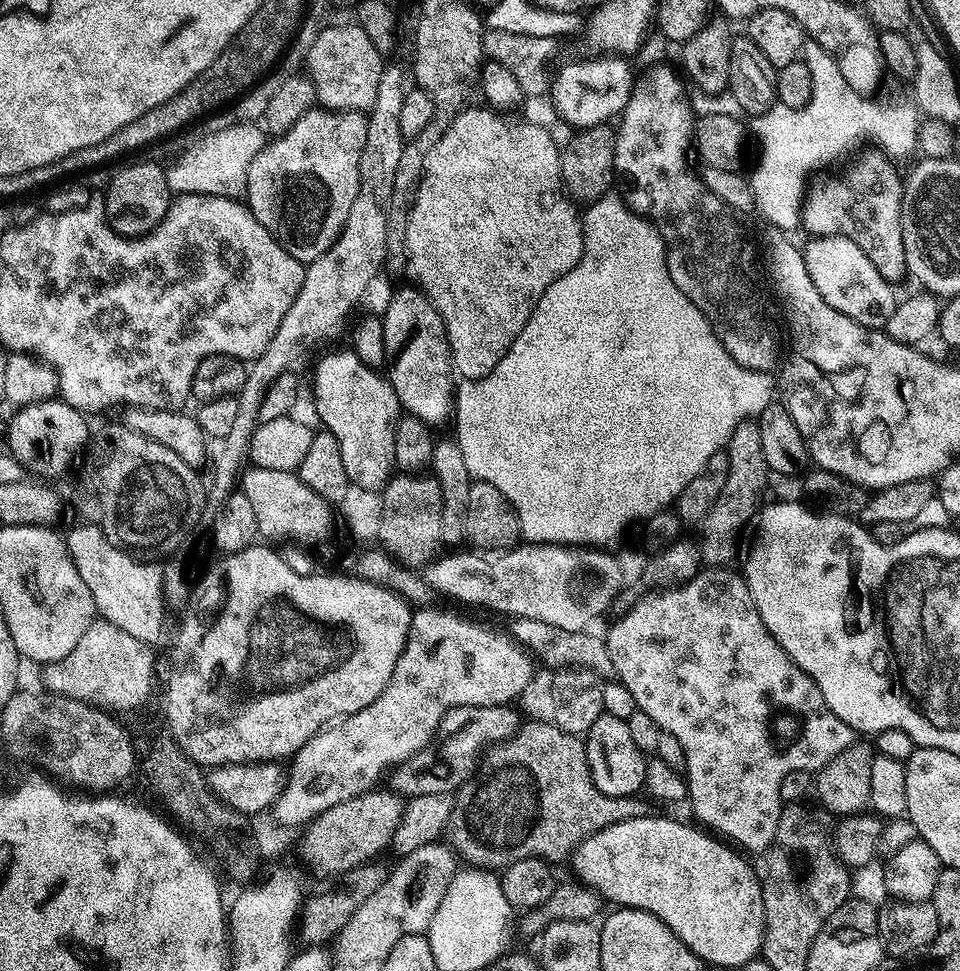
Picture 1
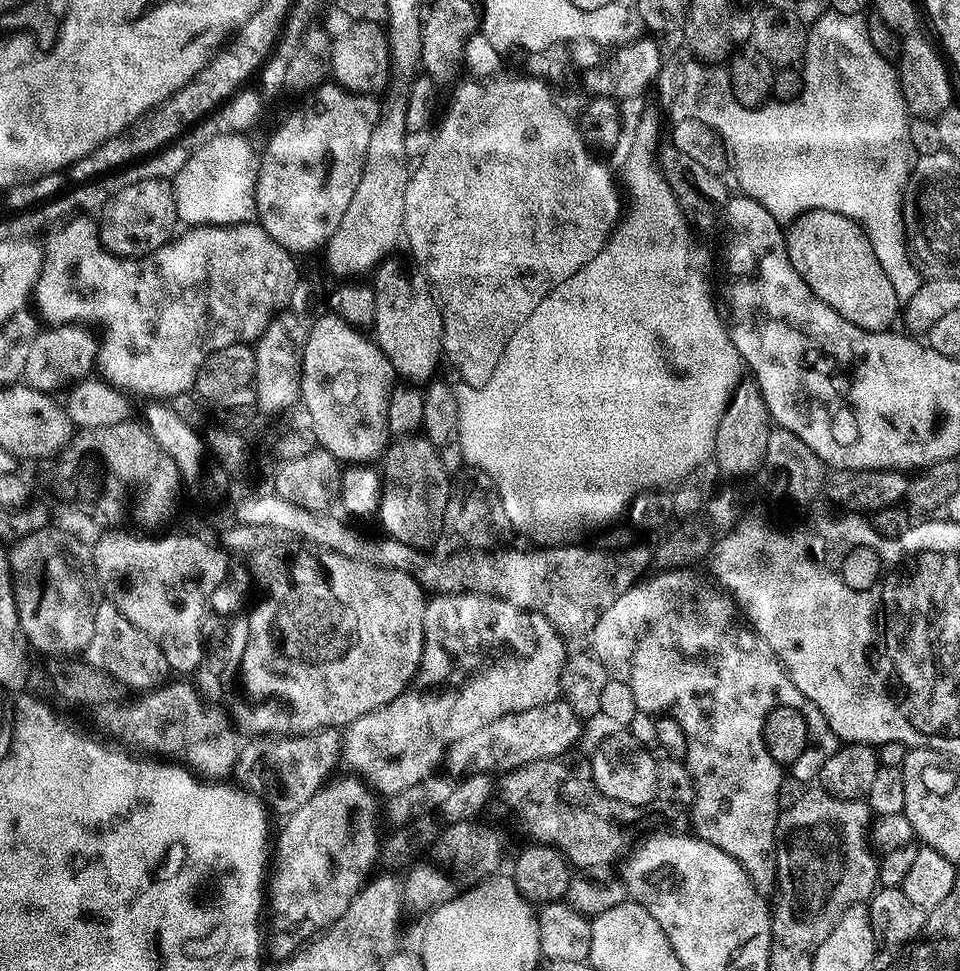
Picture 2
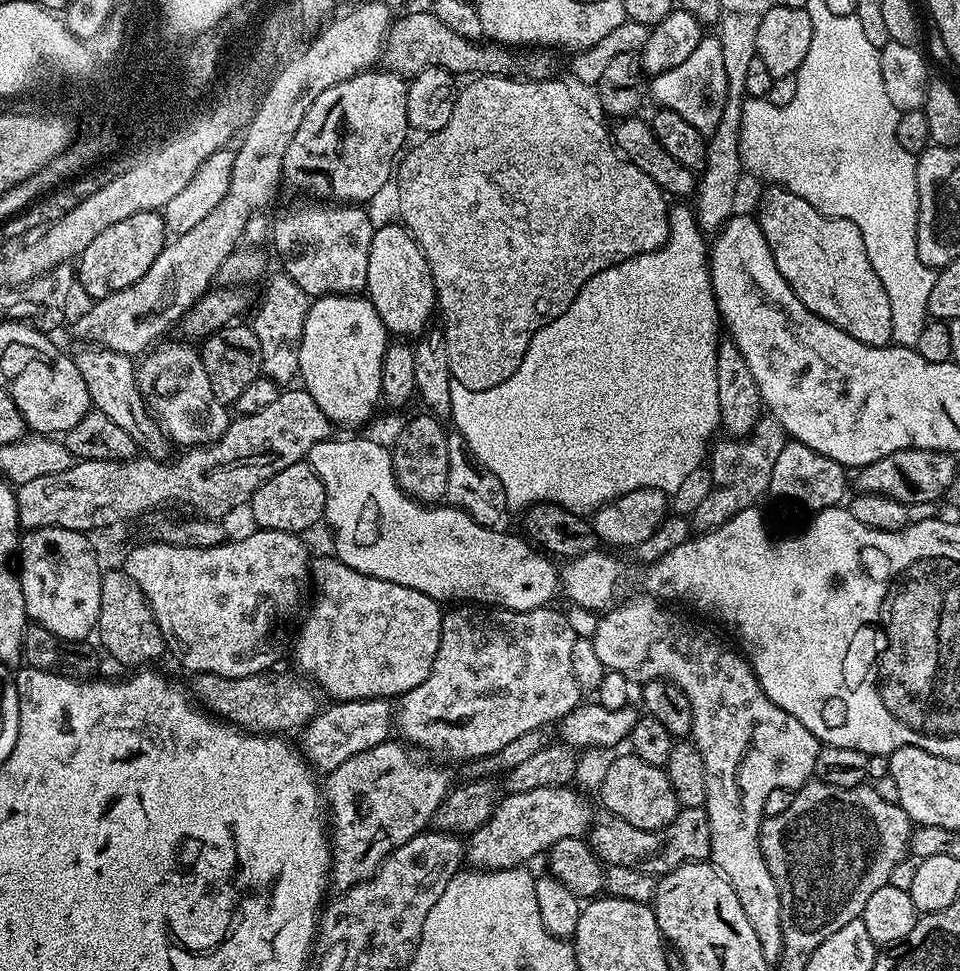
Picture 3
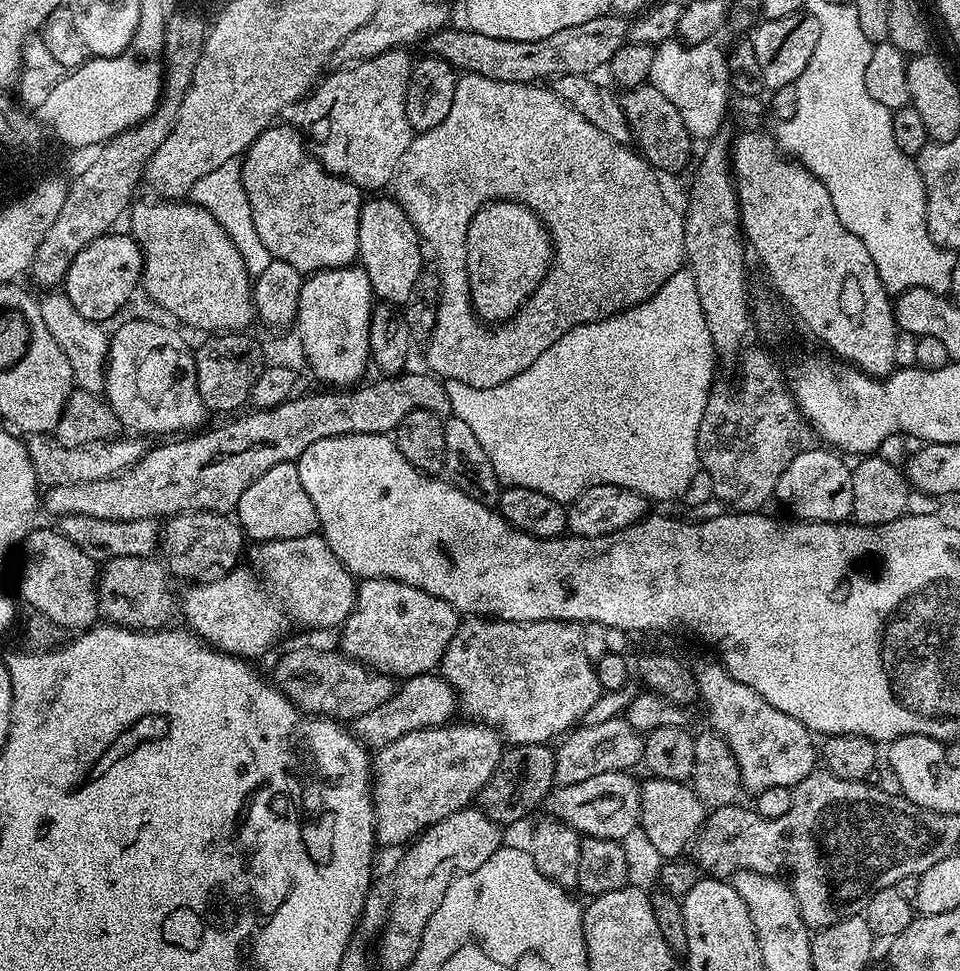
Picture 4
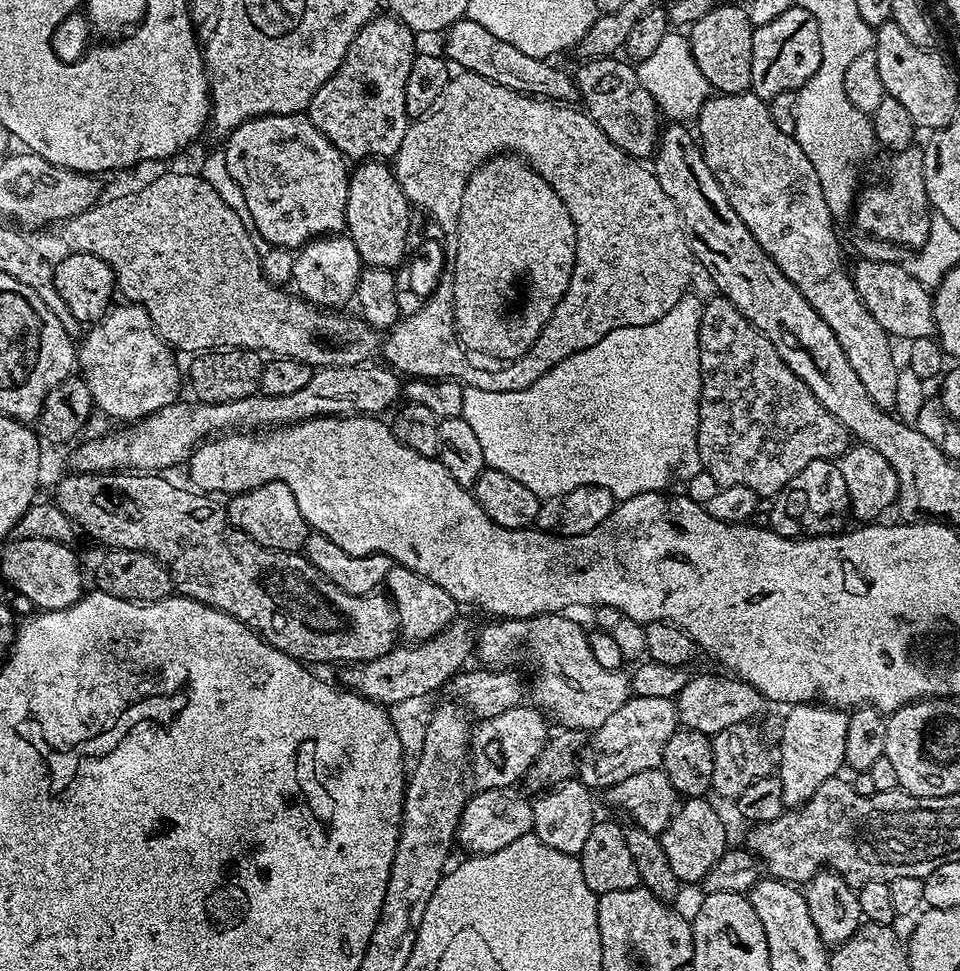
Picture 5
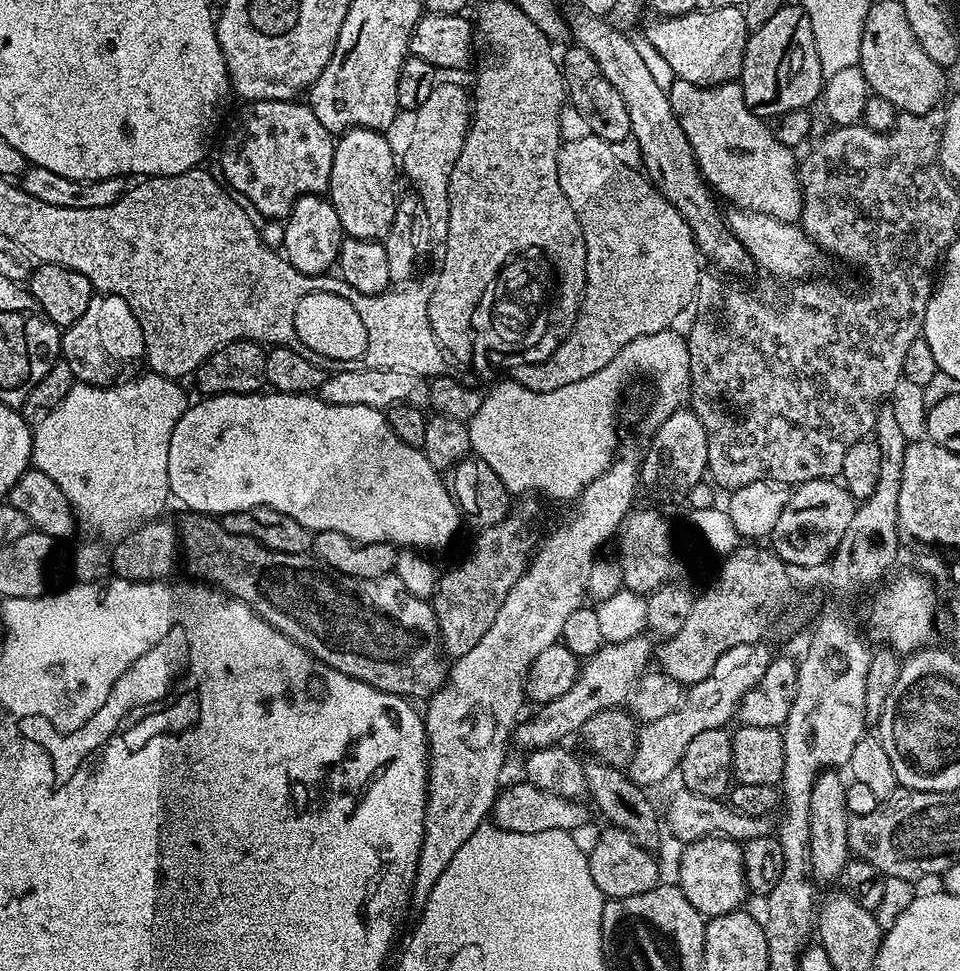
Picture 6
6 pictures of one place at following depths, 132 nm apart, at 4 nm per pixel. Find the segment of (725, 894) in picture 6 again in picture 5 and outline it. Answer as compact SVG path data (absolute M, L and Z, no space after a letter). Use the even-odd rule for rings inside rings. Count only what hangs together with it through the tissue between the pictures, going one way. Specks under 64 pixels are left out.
M708 798L685 799L672 815L672 821L659 835L662 850L666 850L666 859L684 886L699 885L710 866L714 866L714 862L718 862L730 847L724 820L716 813L716 808L710 801Z

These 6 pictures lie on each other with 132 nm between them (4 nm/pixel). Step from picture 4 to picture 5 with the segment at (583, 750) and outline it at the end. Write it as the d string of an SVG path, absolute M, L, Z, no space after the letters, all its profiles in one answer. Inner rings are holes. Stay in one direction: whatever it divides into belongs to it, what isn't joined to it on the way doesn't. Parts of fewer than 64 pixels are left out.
M632 696L587 737L578 761L580 783L593 790L607 790L630 778L630 774L642 774L642 770L661 767L666 742L670 742L677 730L675 699Z

